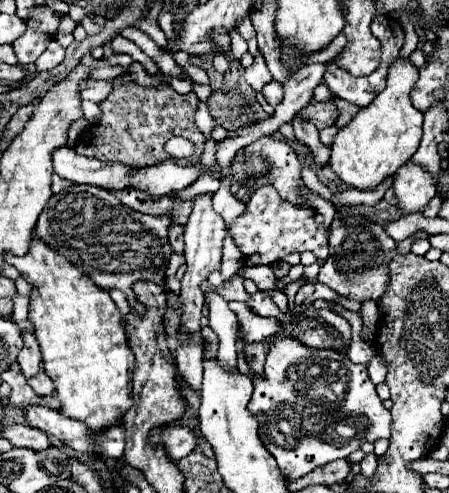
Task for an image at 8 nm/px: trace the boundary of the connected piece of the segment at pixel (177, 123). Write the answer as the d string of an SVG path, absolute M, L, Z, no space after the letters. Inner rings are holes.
M130 76L114 78L112 94L100 104L104 116L98 124L86 130L78 138L76 152L82 156L94 156L102 162L124 162L130 166L152 166L168 160L164 144L172 136L188 138L196 150L190 158L180 162L196 164L204 152L206 136L196 128L194 114L198 110L198 98L194 92L182 96L172 90L172 86L162 88L144 88L130 80Z

